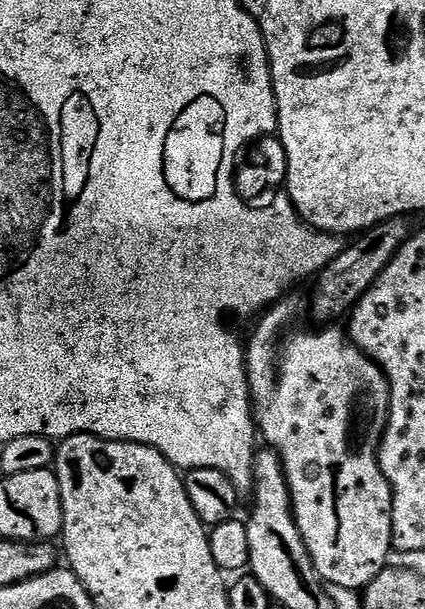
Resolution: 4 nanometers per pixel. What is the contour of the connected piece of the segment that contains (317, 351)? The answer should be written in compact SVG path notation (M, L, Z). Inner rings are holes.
M286 296L269 307L253 323L254 331L244 342L246 352L246 375L250 385L250 401L253 413L256 415L256 430L266 441L265 445L277 454L282 462L282 471L286 477L286 483L290 489L290 507L294 509L294 519L298 525L300 536L310 553L310 559L314 565L319 579L323 583L338 584L343 588L361 591L367 587L373 578L388 565L392 551L392 508L394 507L394 492L390 489L388 480L378 463L378 444L382 440L382 433L386 430L386 421L390 415L390 381L380 367L368 357L364 351L354 342L350 341L349 333L345 329L337 330L338 326L331 324L325 328L311 328L302 330L299 334L290 334L282 342L286 334L286 326L294 322L298 314L298 302L294 296Z

